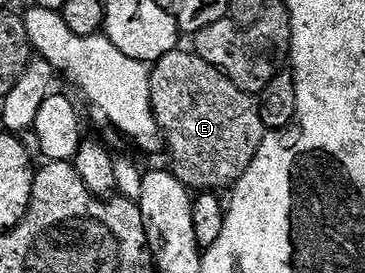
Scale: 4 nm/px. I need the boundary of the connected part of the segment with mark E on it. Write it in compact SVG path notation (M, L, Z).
M172 50L150 69L152 112L166 149L171 152L174 162L171 172L176 178L195 192L217 192L219 188L227 190L242 178L265 139L267 131L259 116L259 100L241 90L225 73L219 72L198 54L185 50Z

